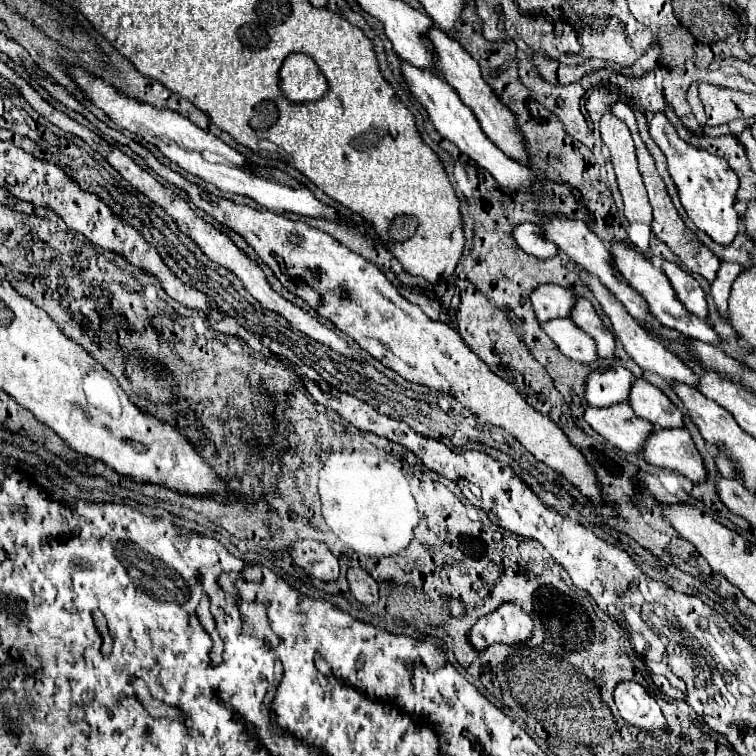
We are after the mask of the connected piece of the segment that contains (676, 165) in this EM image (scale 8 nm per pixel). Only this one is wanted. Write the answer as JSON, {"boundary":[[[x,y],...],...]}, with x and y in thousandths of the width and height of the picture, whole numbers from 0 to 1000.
{"boundary":[[[862,149],[857,165],[862,184],[884,208],[884,226],[897,247],[897,258],[910,287],[918,292],[918,298],[926,306],[937,308],[947,321],[952,324],[968,321],[976,308],[976,290],[979,290],[971,276],[974,253],[979,245],[974,229],[968,229],[966,218],[958,216],[955,208],[947,208],[934,197],[921,197],[918,192],[899,184],[892,163],[878,149]]]}

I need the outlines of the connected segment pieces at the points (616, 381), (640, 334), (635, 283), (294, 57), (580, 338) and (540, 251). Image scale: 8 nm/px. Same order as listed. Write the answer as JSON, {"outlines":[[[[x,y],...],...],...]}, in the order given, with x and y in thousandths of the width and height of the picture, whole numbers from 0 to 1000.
{"outlines":[[[[820,483],[810,485],[810,488],[802,488],[799,493],[786,491],[786,493],[780,493],[780,499],[775,504],[775,530],[778,530],[778,536],[788,536],[794,541],[804,538],[804,536],[831,533],[831,515],[836,515],[836,504],[839,504],[839,496]]],[[[767,358],[767,366],[770,366],[770,372],[786,385],[786,390],[788,390],[788,396],[794,398],[799,414],[807,419],[807,425],[810,425],[810,430],[812,430],[812,435],[815,435],[815,443],[817,443],[817,448],[823,451],[828,467],[831,467],[852,491],[860,491],[860,493],[873,496],[884,509],[905,507],[905,509],[915,509],[915,512],[923,515],[923,501],[921,501],[921,496],[918,496],[892,467],[886,467],[870,448],[862,448],[862,443],[857,443],[847,430],[841,430],[841,425],[831,417],[831,411],[825,409],[825,403],[823,403],[799,377],[794,377],[794,372],[791,372],[786,364],[780,364],[780,361],[775,361],[775,358]]],[[[812,319],[810,321],[810,337],[812,337],[812,348],[815,348],[815,356],[820,358],[820,364],[844,385],[849,388],[849,393],[854,396],[854,401],[860,403],[860,411],[870,419],[870,425],[886,435],[894,435],[899,438],[902,443],[910,443],[915,448],[923,448],[923,451],[931,451],[931,454],[939,454],[939,456],[955,456],[958,448],[926,419],[915,419],[915,414],[910,414],[910,409],[905,409],[905,403],[899,403],[899,398],[894,398],[894,385],[889,382],[884,366],[878,366],[878,361],[873,356],[868,356],[849,335],[844,335],[841,329],[831,327],[828,321],[823,319]]],[[[386,70],[370,91],[370,115],[384,134],[421,134],[434,120],[434,104],[405,70]]],[[[757,422],[725,425],[717,430],[717,435],[728,443],[728,448],[749,472],[772,483],[783,483],[786,478],[791,478],[788,451],[783,451],[778,440],[767,440],[767,435],[757,430]]],[[[690,295],[680,303],[680,316],[688,324],[688,329],[698,337],[706,337],[712,343],[728,343],[738,335],[735,324],[725,319],[717,308],[717,303],[706,295]]]]}

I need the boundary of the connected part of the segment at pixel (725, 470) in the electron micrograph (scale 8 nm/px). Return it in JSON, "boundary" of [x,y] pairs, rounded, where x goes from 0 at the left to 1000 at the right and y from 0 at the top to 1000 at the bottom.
{"boundary":[[[947,597],[947,615],[950,615],[955,631],[971,631],[971,626],[976,626],[976,623],[971,623],[968,610],[963,604],[958,604],[958,599],[952,599],[952,597]]]}

